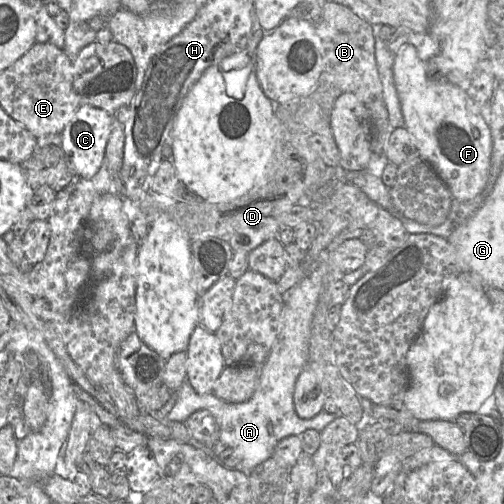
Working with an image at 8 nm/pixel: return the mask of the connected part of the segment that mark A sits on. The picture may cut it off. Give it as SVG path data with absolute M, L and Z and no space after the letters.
M327 263L319 265L294 287L282 293L284 308L281 329L266 361L259 366L260 377L253 395L245 402L228 403L213 393L198 394L188 381L184 381L176 393L176 402L168 413L166 422L182 422L199 410L210 411L218 426L218 445L229 448L225 463L228 469L239 469L245 473L269 459L277 443L290 435L300 435L308 429L321 432L336 417L336 414L321 411L309 419L300 418L294 408L293 392L297 377L308 365L311 323L318 302L321 282L327 273Z

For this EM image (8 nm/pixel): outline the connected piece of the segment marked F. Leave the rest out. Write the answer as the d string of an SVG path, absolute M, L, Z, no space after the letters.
M405 44L395 54L393 74L404 127L412 136L418 155L437 172L453 199L462 202L475 199L487 185L492 155L490 128L480 108L470 99L466 90L445 78L439 78L433 68L428 70L427 63L419 59L412 44Z

